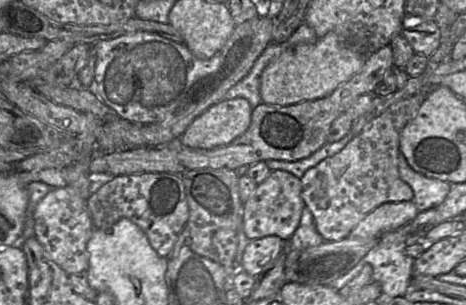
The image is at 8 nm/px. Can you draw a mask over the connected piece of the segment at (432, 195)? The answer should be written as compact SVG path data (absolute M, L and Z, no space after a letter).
M400 152L398 169L401 180L408 184L413 191L413 201L419 212L438 206L450 192L449 182L416 172Z

